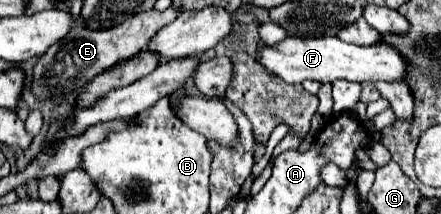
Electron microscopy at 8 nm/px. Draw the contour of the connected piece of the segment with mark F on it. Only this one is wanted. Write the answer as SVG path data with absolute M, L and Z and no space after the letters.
M285 37L275 45L265 45L259 55L259 63L285 83L301 83L315 79L319 83L333 83L335 79L347 81L403 81L405 63L403 57L385 43L359 47L345 43L337 37Z

